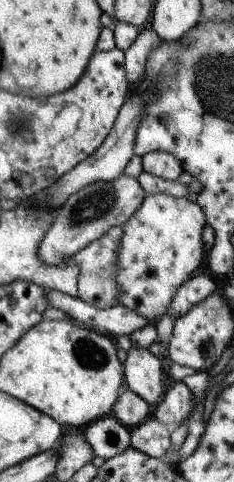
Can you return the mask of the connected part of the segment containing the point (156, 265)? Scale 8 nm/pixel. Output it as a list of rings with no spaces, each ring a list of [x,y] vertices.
[[[150,194],[146,195],[143,199],[143,202],[139,205],[139,208],[128,218],[127,222],[120,227],[121,235],[119,238],[119,250],[117,250],[117,274],[115,274],[115,282],[117,282],[117,286],[119,286],[119,294],[117,294],[117,305],[121,305],[127,307],[128,309],[135,310],[139,316],[143,316],[143,318],[159,318],[167,308],[169,308],[169,304],[171,304],[171,300],[173,300],[173,296],[175,296],[175,292],[177,289],[189,276],[191,276],[191,272],[199,266],[201,262],[201,258],[205,254],[205,248],[203,246],[203,241],[201,240],[201,230],[205,226],[205,218],[203,218],[203,212],[201,212],[201,208],[197,206],[195,201],[189,201],[186,197],[181,198],[171,198],[171,196],[167,196],[167,194]]]

